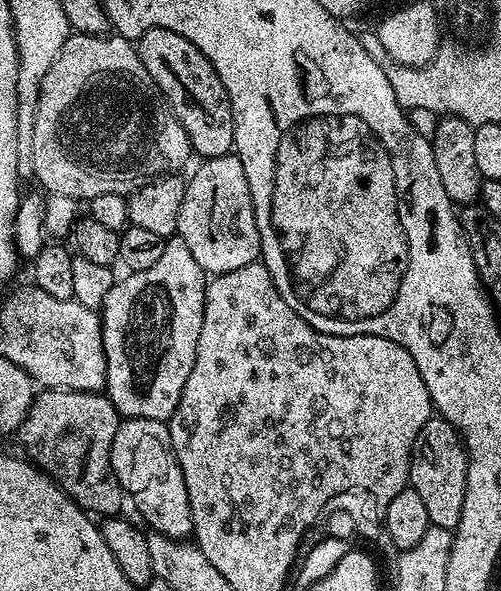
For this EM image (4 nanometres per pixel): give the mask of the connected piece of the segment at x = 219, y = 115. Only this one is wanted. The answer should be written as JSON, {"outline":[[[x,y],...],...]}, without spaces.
{"outline":[[[148,28],[148,32],[137,38],[136,49],[144,68],[148,68],[148,76],[152,76],[167,106],[184,128],[191,151],[202,160],[231,153],[234,149],[232,104],[208,56],[192,40],[168,32],[168,28]]]}

